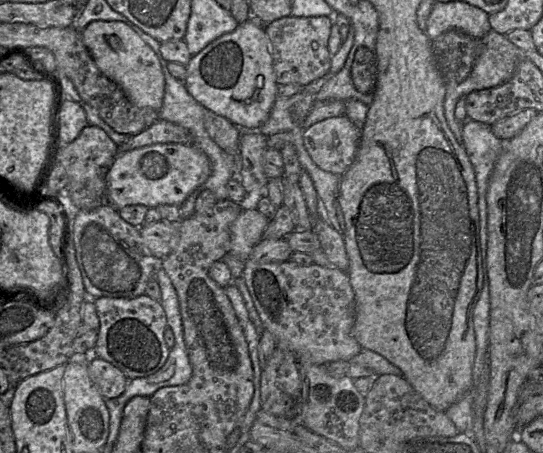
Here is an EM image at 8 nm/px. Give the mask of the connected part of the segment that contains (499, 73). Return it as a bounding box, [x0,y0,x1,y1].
[444,29,526,145]

